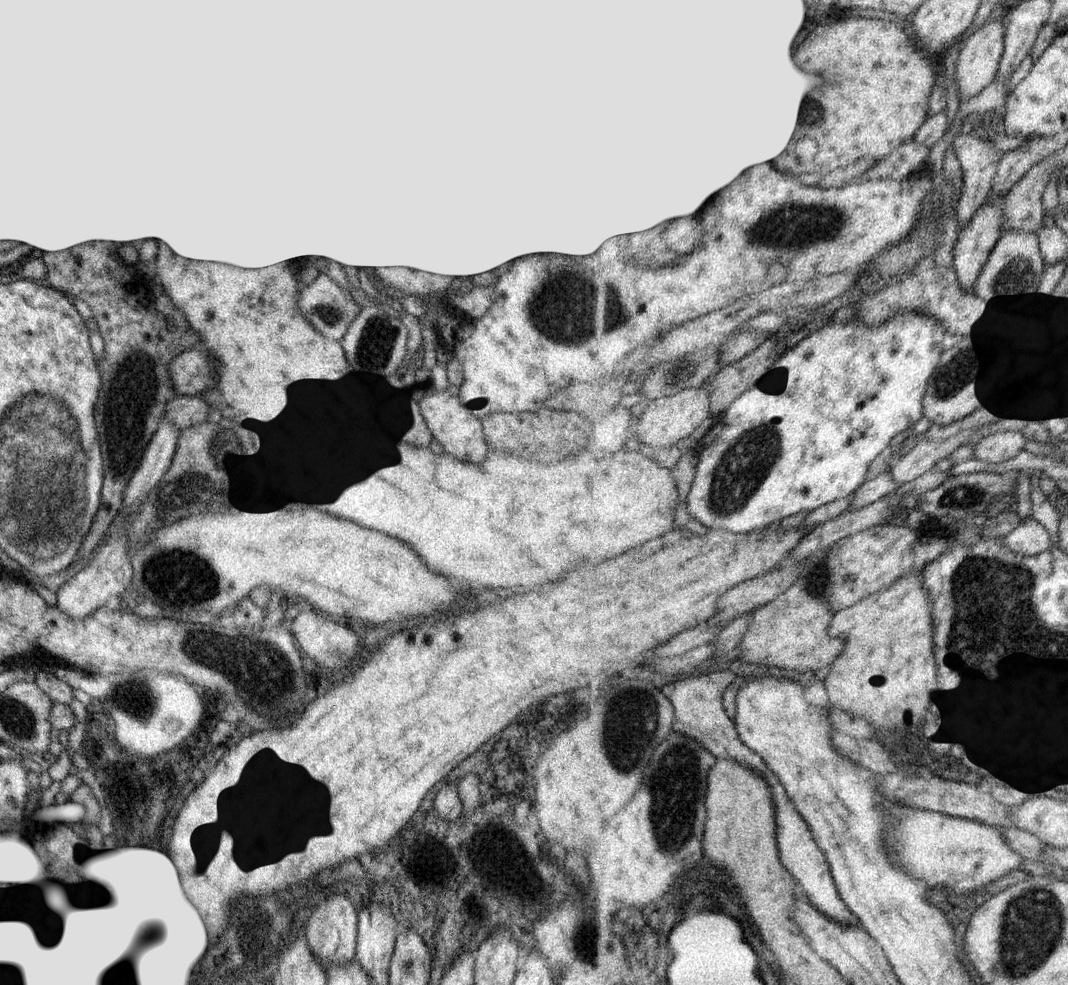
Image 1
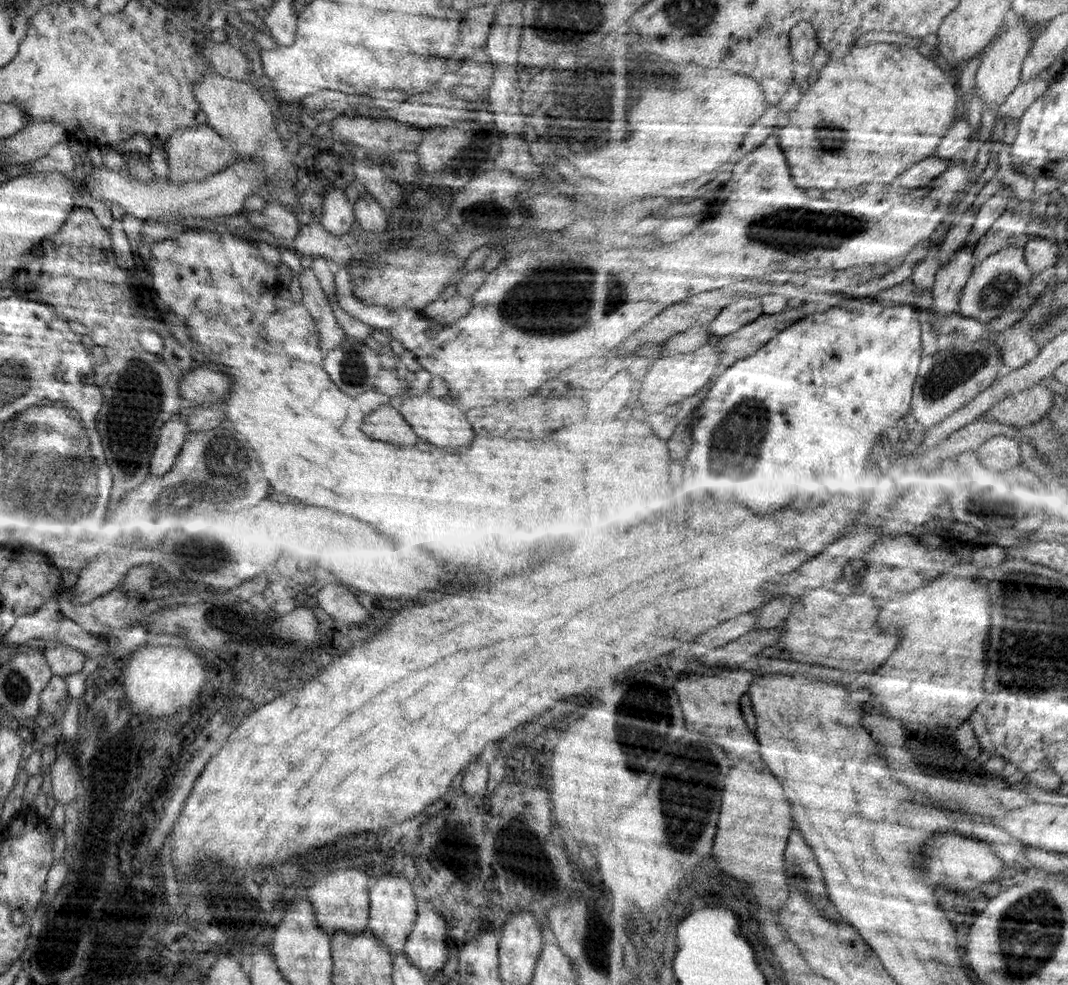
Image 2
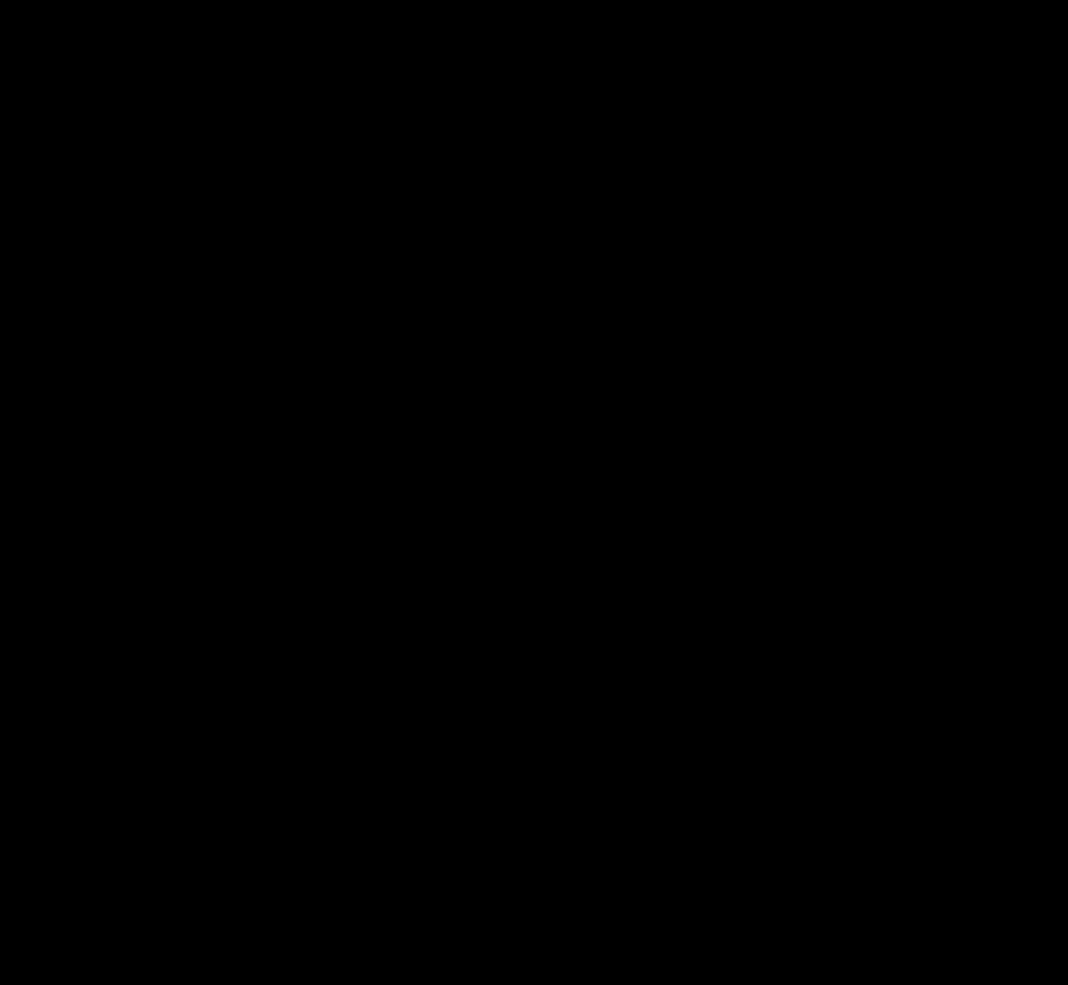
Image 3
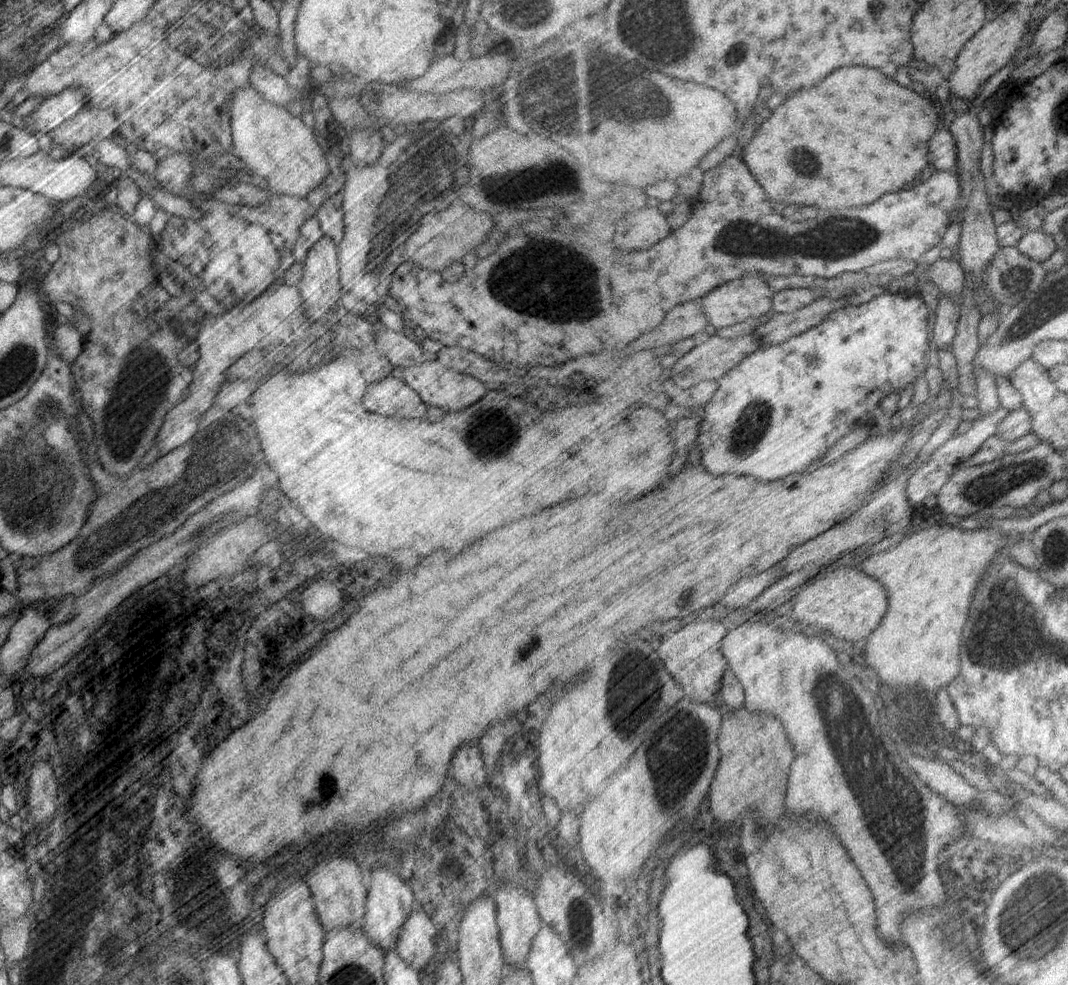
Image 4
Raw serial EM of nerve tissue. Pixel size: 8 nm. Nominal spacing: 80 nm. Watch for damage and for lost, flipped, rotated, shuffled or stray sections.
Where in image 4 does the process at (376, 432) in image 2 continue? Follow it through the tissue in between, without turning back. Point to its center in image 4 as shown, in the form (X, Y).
(392, 397)

